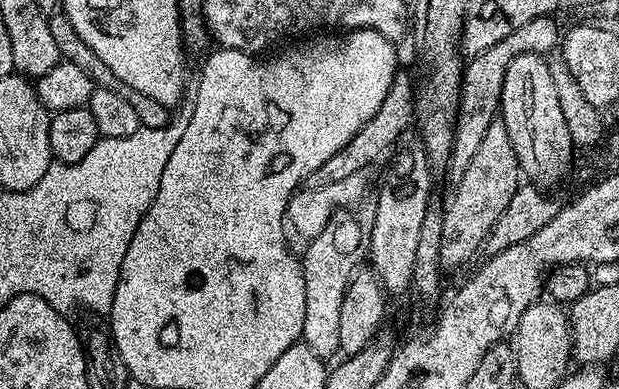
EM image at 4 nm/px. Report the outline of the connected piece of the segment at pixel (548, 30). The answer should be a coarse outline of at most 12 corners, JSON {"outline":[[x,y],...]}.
{"outline":[[535,18],[470,59],[445,171],[461,180],[501,114],[507,63],[550,55],[556,19]]}

